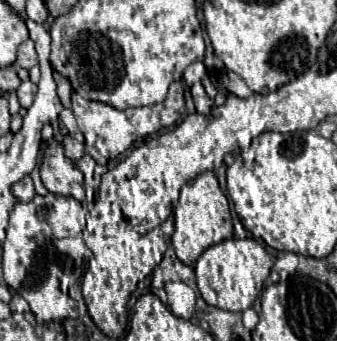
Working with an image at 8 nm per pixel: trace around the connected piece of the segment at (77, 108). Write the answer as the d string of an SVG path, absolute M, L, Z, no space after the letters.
M174 81L169 86L168 98L164 104L154 104L154 106L142 106L142 108L128 108L128 110L114 110L108 104L100 102L90 102L84 100L82 96L72 94L72 112L76 116L78 128L86 138L88 154L102 166L106 166L110 160L118 158L122 152L134 146L134 142L162 130L168 126L174 126L176 120L184 113L183 85L181 81Z

